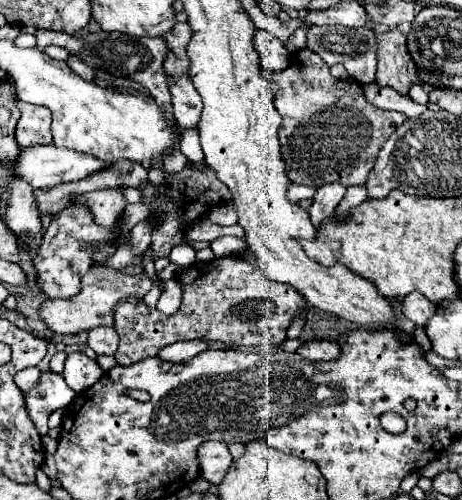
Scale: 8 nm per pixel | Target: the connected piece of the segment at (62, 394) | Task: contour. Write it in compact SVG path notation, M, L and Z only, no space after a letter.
M43 373L39 387L33 393L25 395L25 407L39 433L47 435L47 417L57 409L65 409L73 399L75 391L65 383L61 375Z

